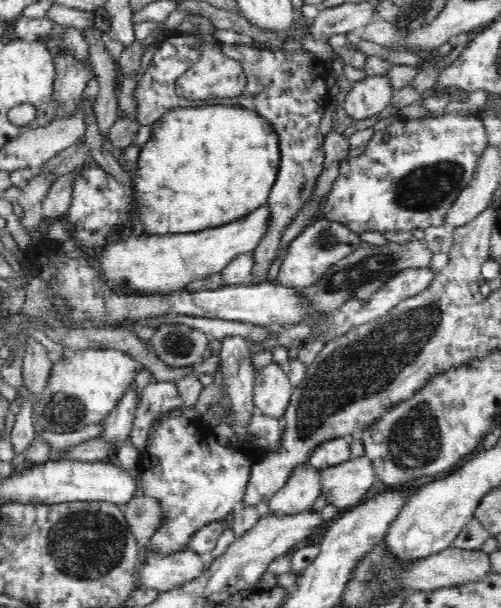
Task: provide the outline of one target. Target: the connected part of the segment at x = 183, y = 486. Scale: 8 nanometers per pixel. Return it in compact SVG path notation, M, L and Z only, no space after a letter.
M181 407L159 413L151 421L146 445L140 453L137 465L143 489L137 495L157 500L163 510L161 525L147 543L148 553L164 556L186 550L196 531L211 522L223 520L231 511L241 506L251 475L251 467L257 459L259 457L246 451L244 446L228 448L221 445L215 439L211 427L187 418Z

